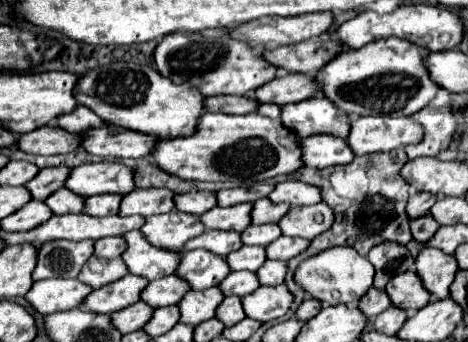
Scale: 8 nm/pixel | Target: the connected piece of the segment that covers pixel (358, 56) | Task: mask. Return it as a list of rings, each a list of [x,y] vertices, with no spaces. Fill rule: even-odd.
[[[381,38],[375,42],[369,42],[361,48],[353,48],[353,50],[345,50],[341,52],[335,60],[331,60],[325,68],[321,68],[317,72],[317,80],[321,80],[323,86],[323,94],[333,100],[333,104],[337,104],[337,108],[353,114],[353,116],[411,116],[415,112],[419,112],[423,106],[427,106],[433,96],[437,94],[437,90],[441,86],[437,86],[431,76],[429,70],[425,66],[425,58],[427,58],[427,50],[425,48],[417,48],[417,44],[409,42],[409,40],[401,40],[401,38]]]

